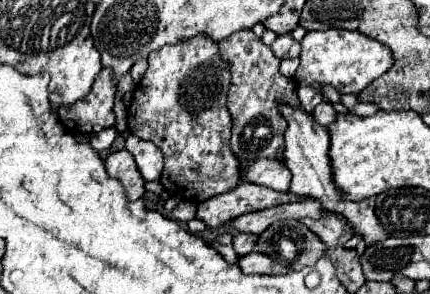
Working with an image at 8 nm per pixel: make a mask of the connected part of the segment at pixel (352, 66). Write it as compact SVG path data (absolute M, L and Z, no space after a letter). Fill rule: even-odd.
M347 29L309 31L301 41L301 65L295 73L295 81L303 85L327 83L339 93L359 93L373 79L381 77L393 65L393 53L383 43Z

